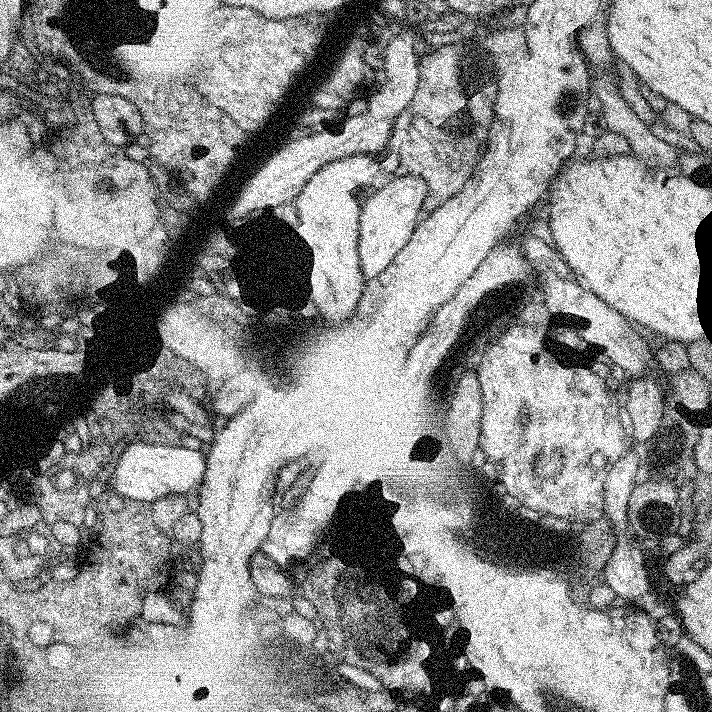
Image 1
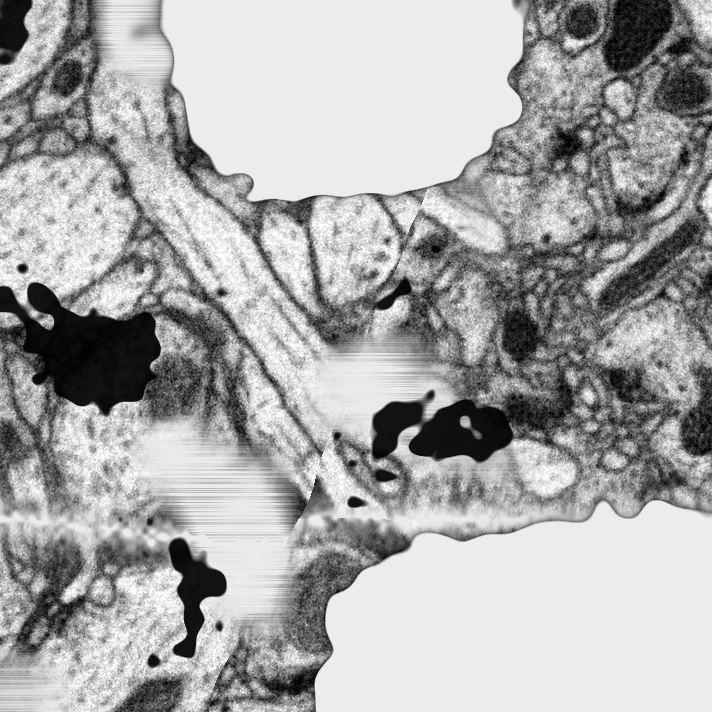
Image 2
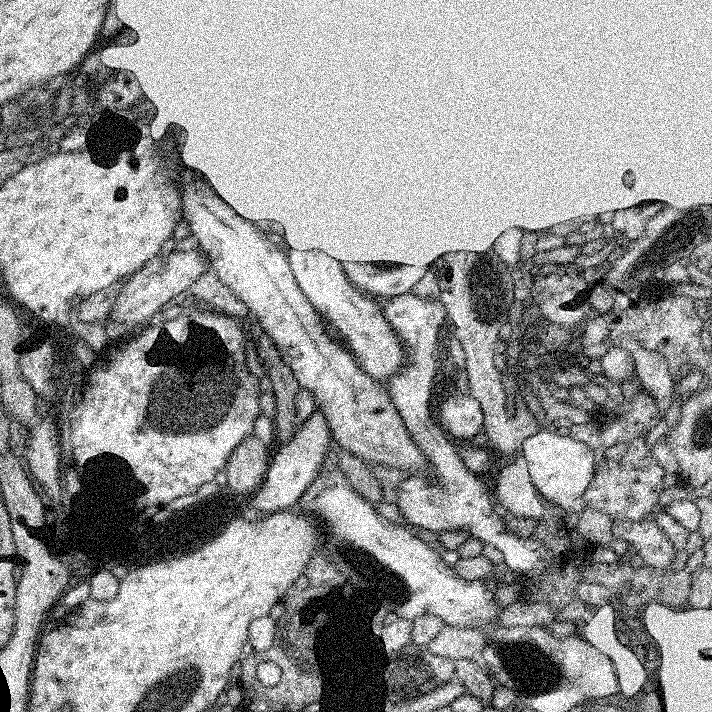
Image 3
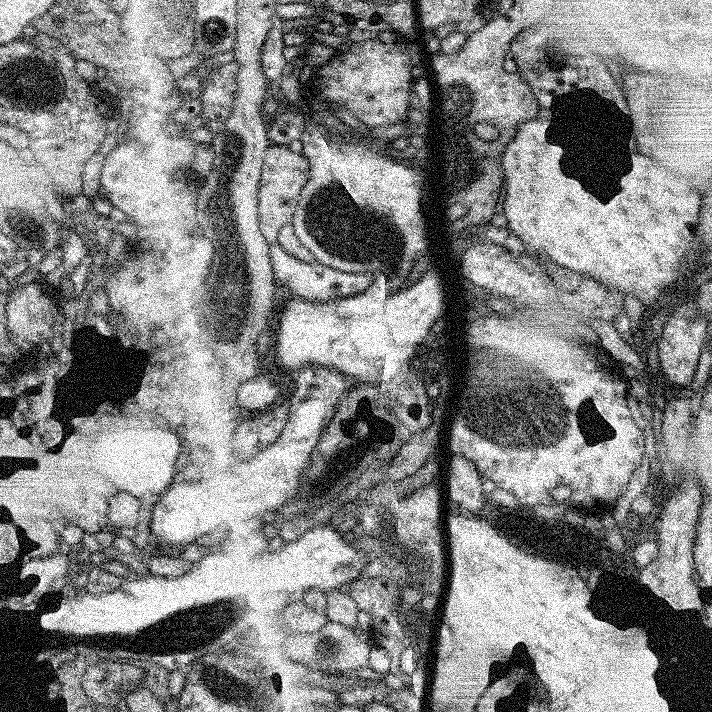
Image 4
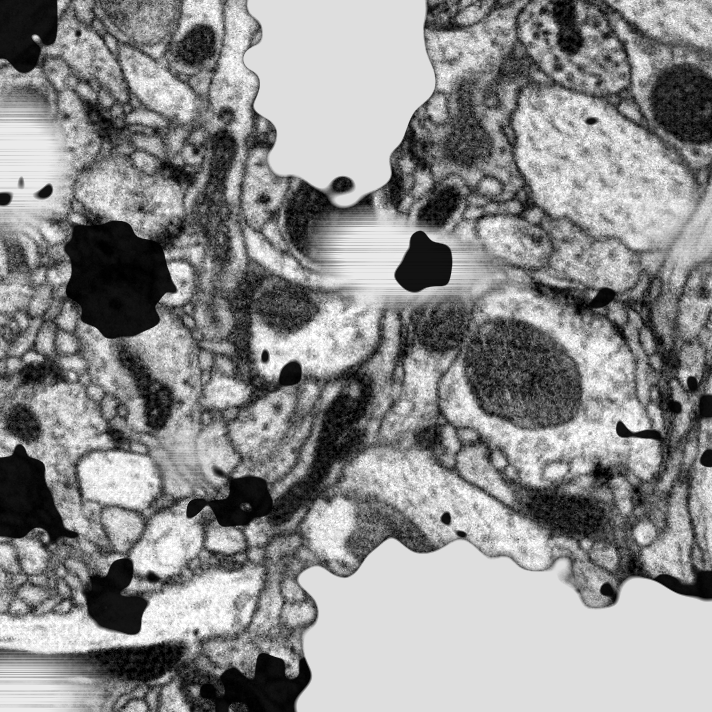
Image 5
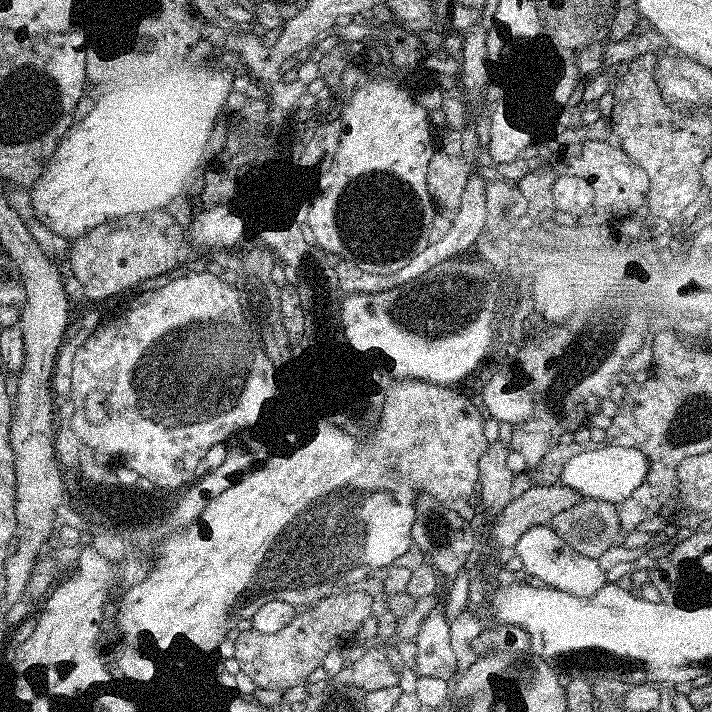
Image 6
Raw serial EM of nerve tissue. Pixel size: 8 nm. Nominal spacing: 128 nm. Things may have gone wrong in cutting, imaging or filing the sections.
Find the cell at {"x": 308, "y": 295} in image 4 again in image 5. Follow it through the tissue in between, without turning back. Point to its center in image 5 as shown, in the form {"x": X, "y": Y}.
{"x": 279, "y": 263}

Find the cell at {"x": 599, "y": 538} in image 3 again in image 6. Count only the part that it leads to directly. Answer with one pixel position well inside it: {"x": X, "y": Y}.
{"x": 593, "y": 526}

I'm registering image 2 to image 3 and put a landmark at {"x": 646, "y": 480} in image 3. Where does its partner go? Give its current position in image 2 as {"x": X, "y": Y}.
{"x": 646, "y": 486}

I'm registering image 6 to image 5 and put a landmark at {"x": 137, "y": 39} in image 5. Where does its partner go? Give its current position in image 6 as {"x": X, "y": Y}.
{"x": 574, "y": 39}

